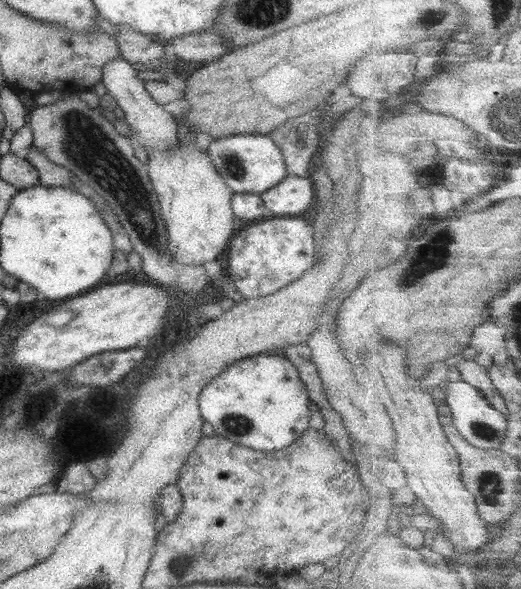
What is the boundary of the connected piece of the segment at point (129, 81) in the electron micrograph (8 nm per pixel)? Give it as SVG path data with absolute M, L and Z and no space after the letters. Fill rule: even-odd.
M121 57L108 60L100 72L100 82L103 83L106 93L113 98L116 106L124 113L124 120L129 127L129 138L134 139L145 153L151 154L155 150L173 148L177 144L177 128L174 117L166 113L160 104L157 104L144 89L144 82L136 75L137 69Z

